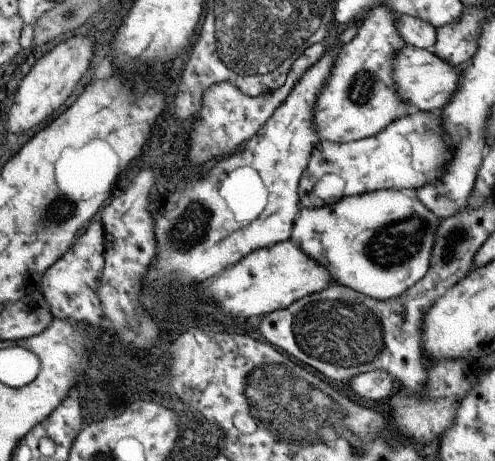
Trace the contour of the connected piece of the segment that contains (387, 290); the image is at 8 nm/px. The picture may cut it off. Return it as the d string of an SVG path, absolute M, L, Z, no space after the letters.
M379 189L320 207L300 207L290 239L324 266L333 282L375 300L399 296L424 278L438 219L422 206L414 191Z

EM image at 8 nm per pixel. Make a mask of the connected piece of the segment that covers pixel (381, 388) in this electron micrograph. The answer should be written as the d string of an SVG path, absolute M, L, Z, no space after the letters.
M375 369L369 372L359 373L352 376L346 384L349 384L349 390L367 402L377 402L391 395L394 378L381 369Z

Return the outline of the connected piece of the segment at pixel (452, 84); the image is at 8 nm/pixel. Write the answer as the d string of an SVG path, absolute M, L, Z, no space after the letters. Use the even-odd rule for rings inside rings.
M404 44L396 53L393 53L392 64L393 84L402 101L413 112L430 111L439 112L447 103L453 93L458 89L462 67L441 60L435 53Z

